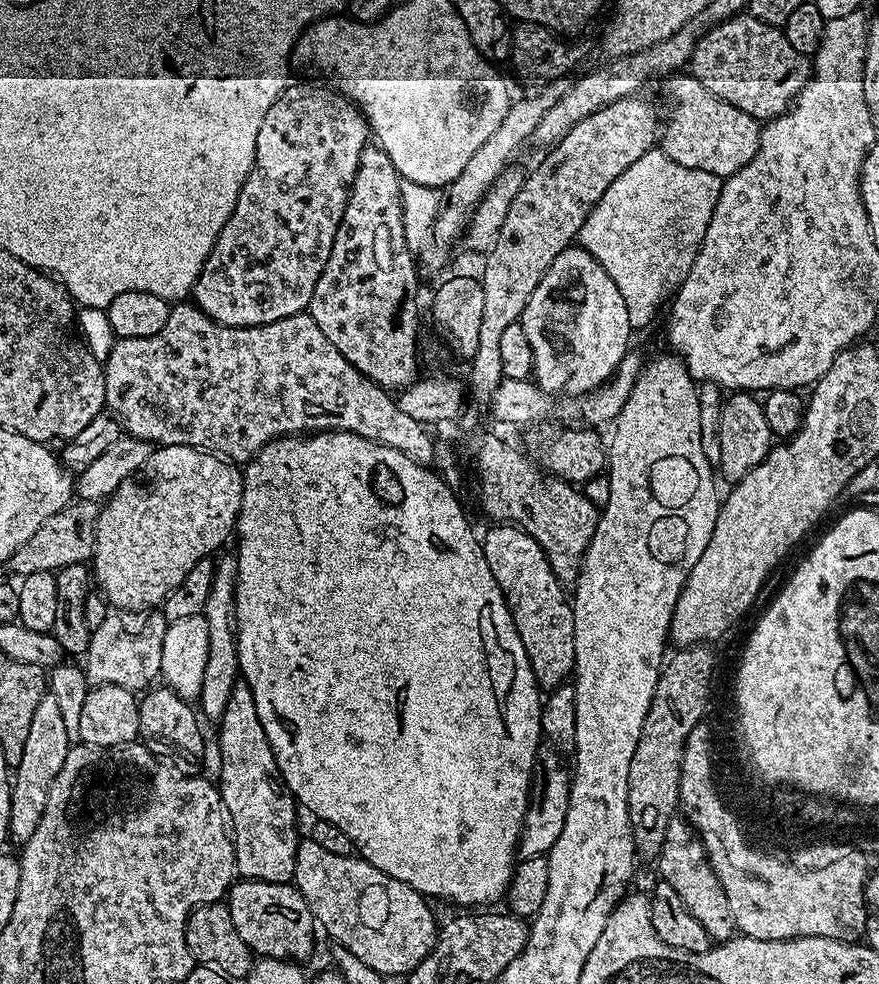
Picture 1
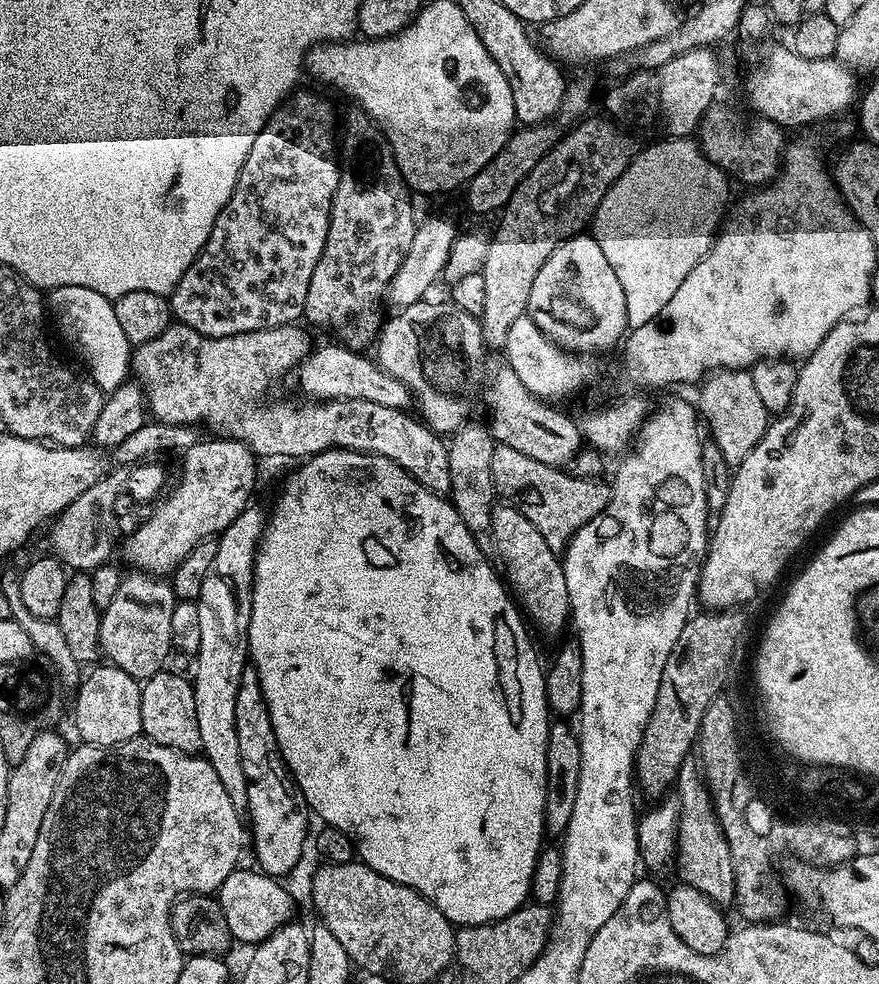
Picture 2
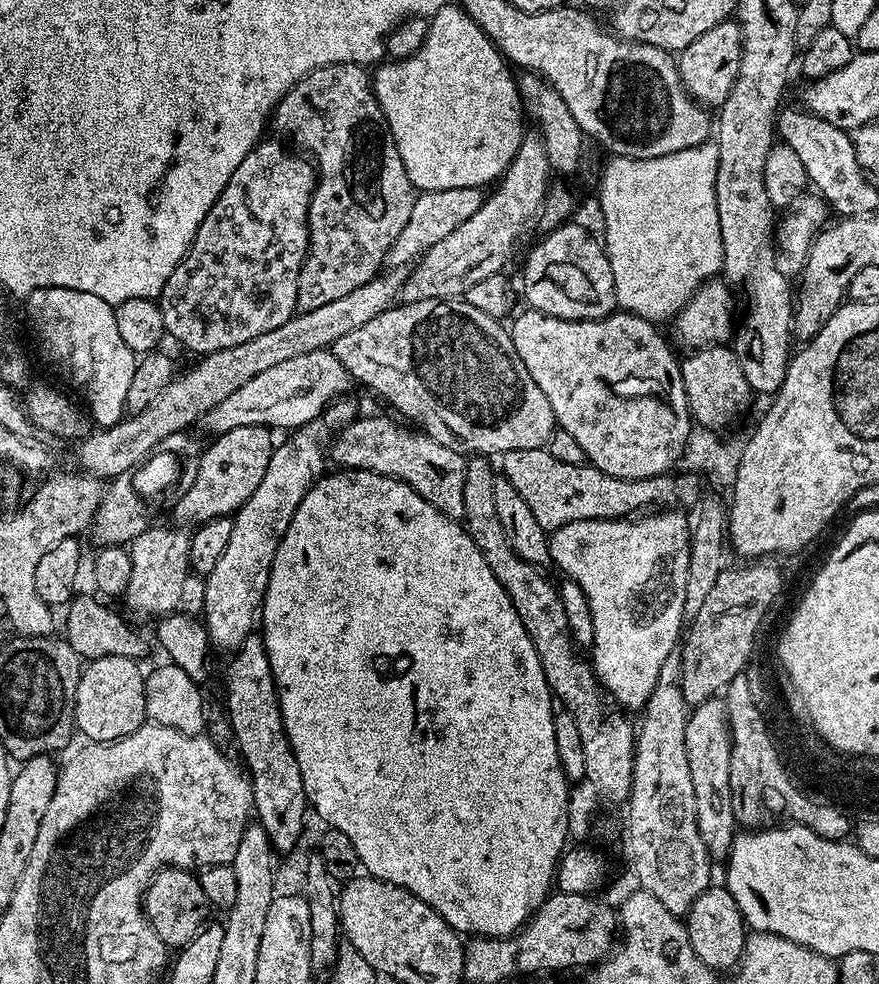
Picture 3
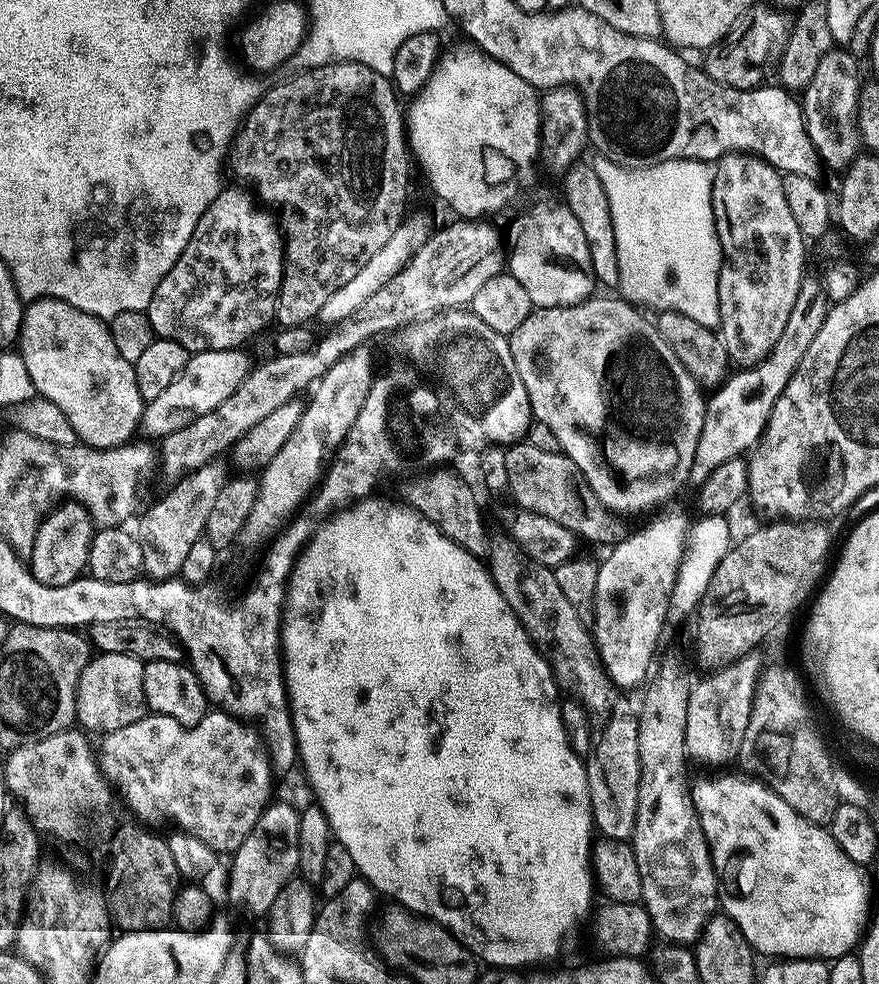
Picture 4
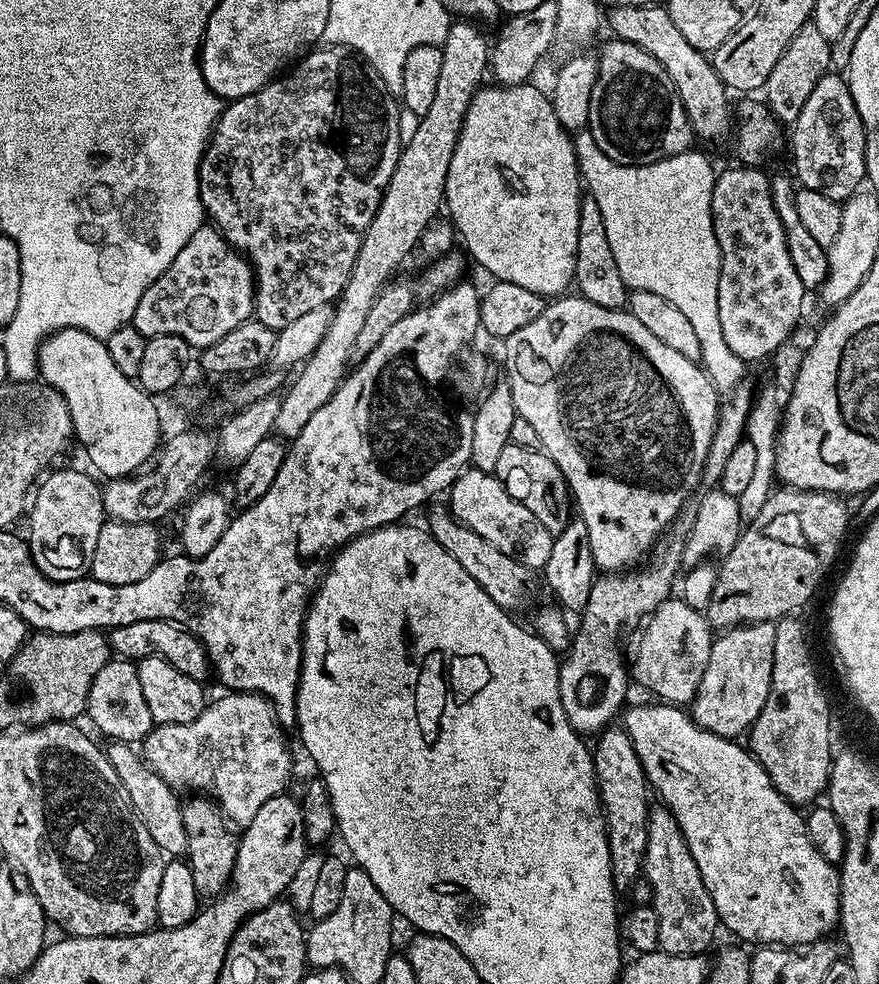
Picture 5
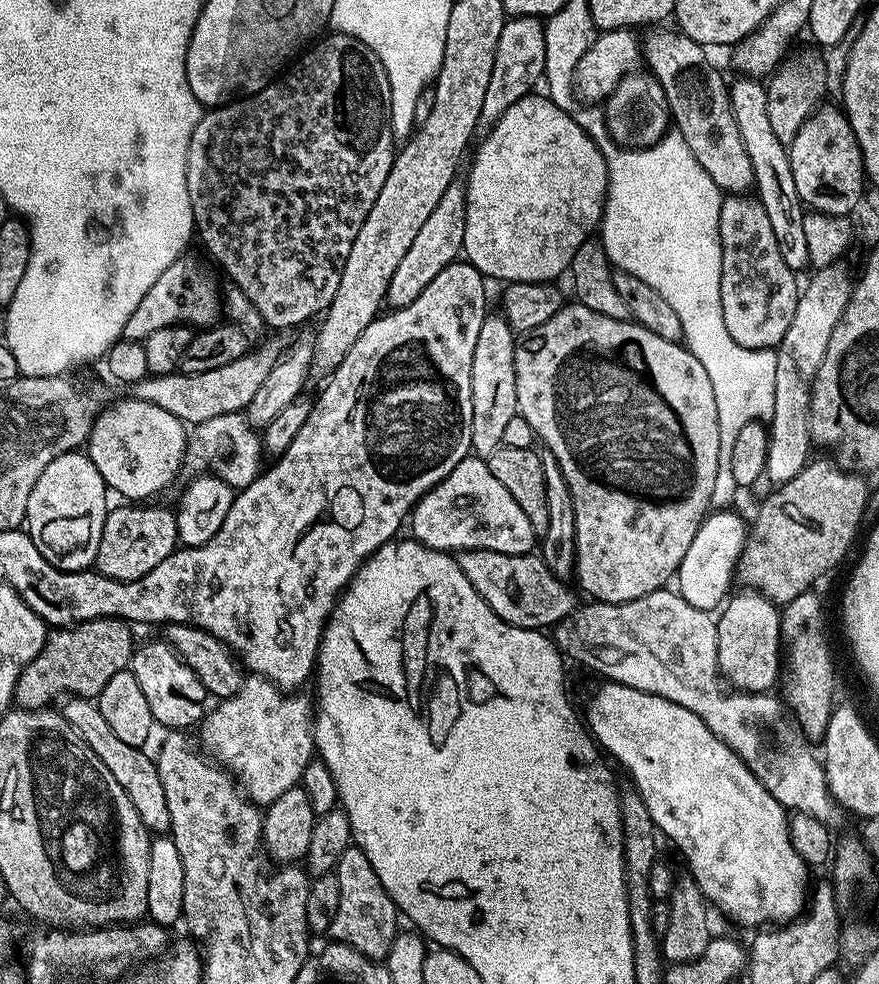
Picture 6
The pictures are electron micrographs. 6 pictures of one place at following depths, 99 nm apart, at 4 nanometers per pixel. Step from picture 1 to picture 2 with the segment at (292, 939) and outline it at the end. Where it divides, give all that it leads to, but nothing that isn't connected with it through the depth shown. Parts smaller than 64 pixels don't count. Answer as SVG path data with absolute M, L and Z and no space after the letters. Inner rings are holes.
M237 866L232 871L230 878L222 882L216 897L222 906L233 939L237 943L244 942L247 946L255 946L276 931L280 925L289 923L293 919L293 912L296 912L296 905L289 889L284 889L280 885L283 883L277 877L267 876L255 867L244 867Z

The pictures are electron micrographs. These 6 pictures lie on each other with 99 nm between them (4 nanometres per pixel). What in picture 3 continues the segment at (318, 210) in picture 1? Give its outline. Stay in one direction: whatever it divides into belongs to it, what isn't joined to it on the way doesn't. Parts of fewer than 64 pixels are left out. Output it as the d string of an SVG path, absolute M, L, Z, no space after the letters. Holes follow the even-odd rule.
M267 140L255 144L250 154L242 158L238 170L226 182L226 190L218 194L214 206L210 206L210 214L202 218L190 250L174 266L174 274L166 278L166 286L160 287L158 303L165 333L195 354L242 346L242 342L250 342L258 334L282 326L298 311L298 278L308 253L308 211L317 175L311 159L291 156L282 145Z

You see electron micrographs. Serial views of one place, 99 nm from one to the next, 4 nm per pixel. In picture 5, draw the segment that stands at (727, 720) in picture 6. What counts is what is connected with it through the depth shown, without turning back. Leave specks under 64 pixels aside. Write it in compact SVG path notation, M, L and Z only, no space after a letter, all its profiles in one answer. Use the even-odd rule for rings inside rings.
M670 598L656 607L640 630L636 653L632 660L630 656L631 679L649 688L656 695L653 697L661 701L673 706L691 705L702 682L714 639L714 629L707 615L701 609L691 608L683 598Z

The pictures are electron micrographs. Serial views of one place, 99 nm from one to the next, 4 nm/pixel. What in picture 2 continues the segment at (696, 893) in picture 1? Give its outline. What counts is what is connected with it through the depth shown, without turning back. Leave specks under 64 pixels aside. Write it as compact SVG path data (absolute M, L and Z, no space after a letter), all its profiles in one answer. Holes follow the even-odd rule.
M695 759L685 760L677 772L674 799L680 807L674 859L676 864L680 863L679 879L685 884L694 886L694 890L702 890L706 898L710 898L720 907L731 907L736 898L734 862L730 846L716 817L712 791L708 789L701 765Z

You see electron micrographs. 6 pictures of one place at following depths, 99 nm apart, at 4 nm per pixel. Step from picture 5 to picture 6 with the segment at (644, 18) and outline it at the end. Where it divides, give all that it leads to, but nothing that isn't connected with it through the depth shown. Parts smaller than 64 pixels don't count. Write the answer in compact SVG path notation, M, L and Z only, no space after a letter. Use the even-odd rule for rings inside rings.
M656 26L651 29L648 37L642 40L642 56L650 69L651 75L656 77L666 94L668 111L675 131L682 134L686 146L690 146L690 154L710 174L712 181L720 187L724 194L744 194L753 187L756 175L750 162L750 154L746 154L746 146L742 142L742 134L738 134L738 122L734 118L732 103L728 97L729 85L724 84L720 72L708 65L705 45L694 42L690 37L672 26Z

